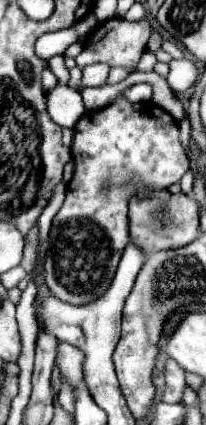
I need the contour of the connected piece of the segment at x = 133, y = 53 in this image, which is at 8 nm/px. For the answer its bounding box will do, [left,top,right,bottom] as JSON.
[75,17,150,71]

